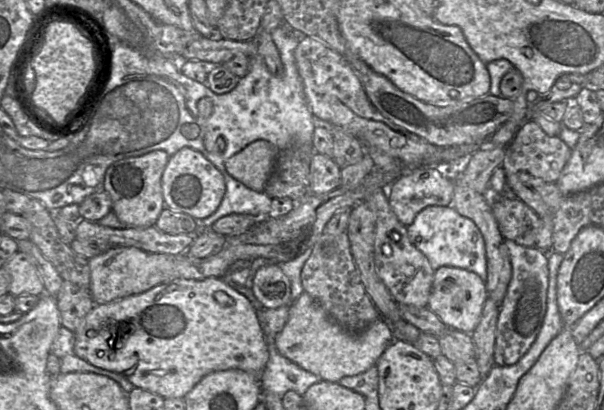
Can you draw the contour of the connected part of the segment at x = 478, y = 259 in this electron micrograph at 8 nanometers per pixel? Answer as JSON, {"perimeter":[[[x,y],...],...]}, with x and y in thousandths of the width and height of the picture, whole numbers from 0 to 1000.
{"perimeter":[[[707,505],[689,527],[674,563],[679,590],[704,622],[719,663],[733,649],[753,651],[783,663],[805,688],[806,632],[800,576],[781,537],[762,524],[750,505]]]}

